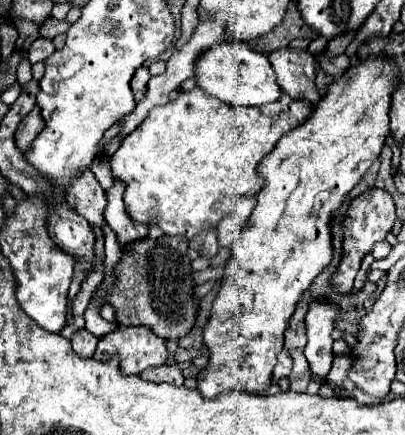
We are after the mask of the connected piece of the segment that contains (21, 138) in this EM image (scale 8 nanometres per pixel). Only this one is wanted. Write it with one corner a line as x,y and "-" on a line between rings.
34,106
32,112
28,116
24,116
24,120
18,126
16,132
16,146
26,152
28,144
32,144
32,140
38,136
38,132
44,128
44,120
42,120
42,112
40,106

